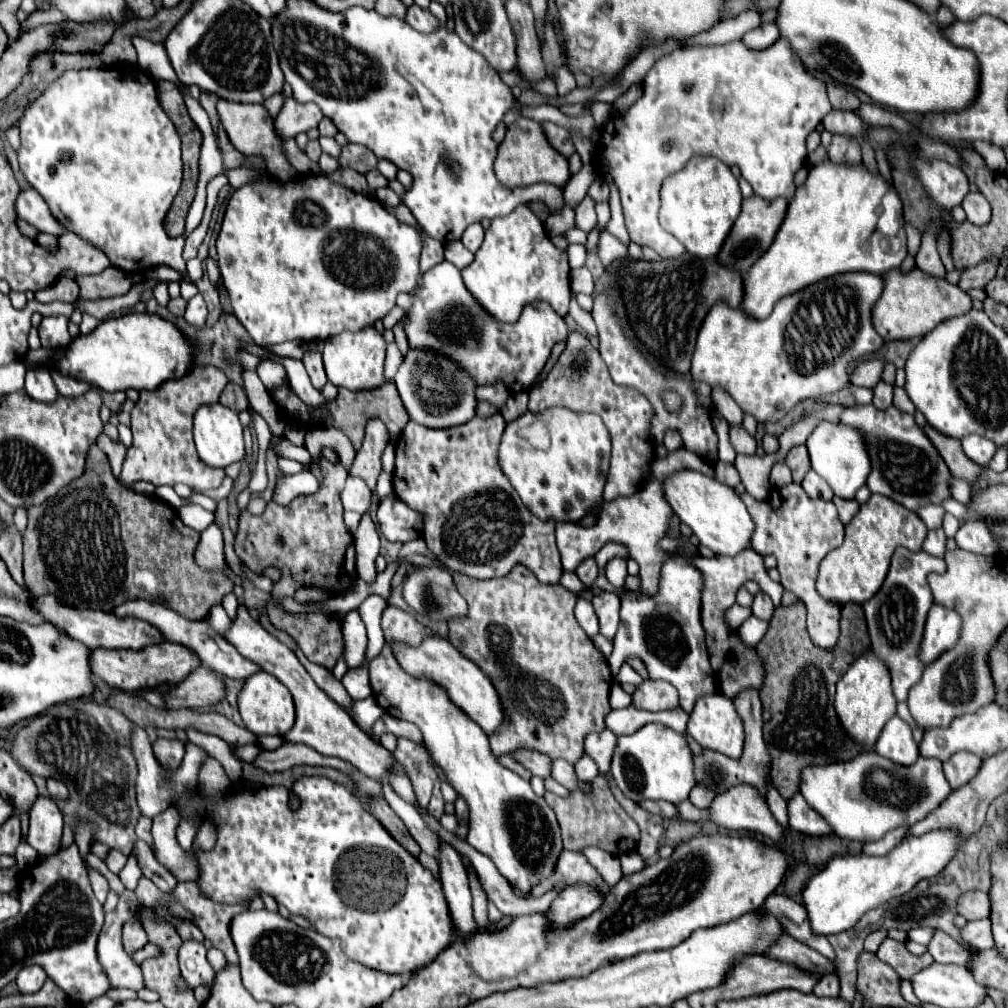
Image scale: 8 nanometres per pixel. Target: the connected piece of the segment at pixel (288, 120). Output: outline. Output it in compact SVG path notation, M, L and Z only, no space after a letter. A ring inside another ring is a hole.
M285 97L285 103L275 119L275 131L277 131L277 137L287 141L299 133L309 131L311 127L317 127L321 119L323 119L323 113L313 103L301 105L293 97Z

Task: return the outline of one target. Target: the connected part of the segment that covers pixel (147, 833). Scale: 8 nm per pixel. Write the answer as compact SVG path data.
M141 817L135 831L137 831L137 837L139 837L141 841L145 841L145 843L153 849L153 841L151 841L151 819L149 819L149 817Z

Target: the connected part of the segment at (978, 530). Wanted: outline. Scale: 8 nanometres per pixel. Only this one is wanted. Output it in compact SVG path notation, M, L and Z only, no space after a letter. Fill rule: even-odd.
M963 523L955 535L955 541L961 549L979 553L979 555L997 555L999 543L997 537L985 523Z

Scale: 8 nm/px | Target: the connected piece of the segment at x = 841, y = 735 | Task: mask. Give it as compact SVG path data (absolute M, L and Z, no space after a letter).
M801 599L795 605L777 607L769 631L757 645L759 655L767 663L767 677L759 697L763 709L771 713L763 735L773 759L771 781L783 799L791 799L795 793L799 793L801 771L805 767L849 761L861 753L867 753L865 747L849 739L833 707L835 683L839 681L839 675L845 673L847 667L871 647L863 609L855 603L847 603L843 607L839 623L841 635L837 647L829 651L813 645L805 627L805 615L807 611Z

